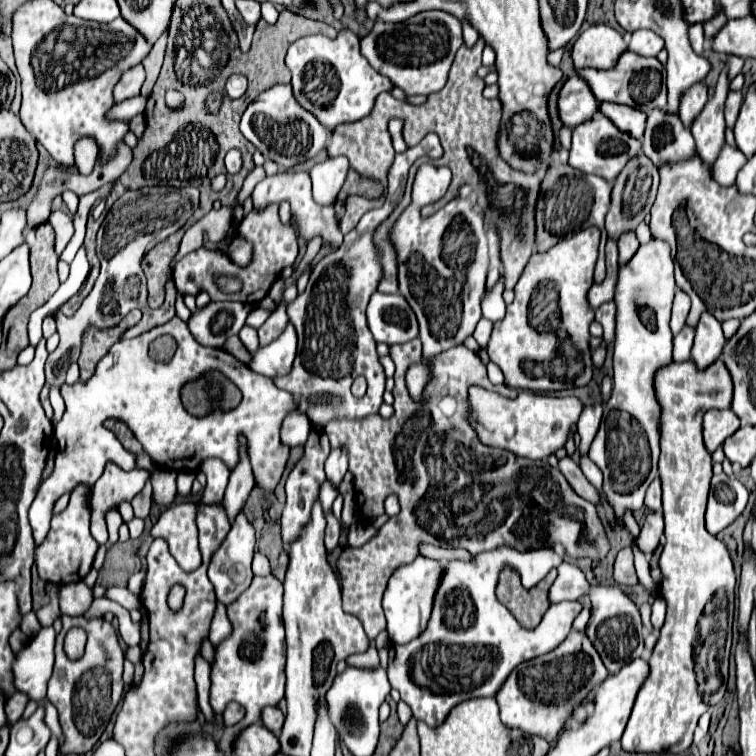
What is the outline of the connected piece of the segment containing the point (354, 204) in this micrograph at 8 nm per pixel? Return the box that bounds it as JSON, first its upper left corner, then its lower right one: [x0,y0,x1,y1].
[341,195,385,233]

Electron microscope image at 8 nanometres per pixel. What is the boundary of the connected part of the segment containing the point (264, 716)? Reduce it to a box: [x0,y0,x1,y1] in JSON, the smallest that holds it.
[261,707,285,735]

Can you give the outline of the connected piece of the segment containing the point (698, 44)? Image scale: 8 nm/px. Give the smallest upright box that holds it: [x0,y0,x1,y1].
[687,23,705,55]

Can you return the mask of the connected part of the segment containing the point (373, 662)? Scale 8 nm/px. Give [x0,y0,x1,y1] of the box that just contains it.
[347,647,379,667]

